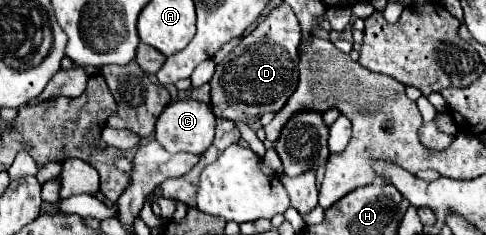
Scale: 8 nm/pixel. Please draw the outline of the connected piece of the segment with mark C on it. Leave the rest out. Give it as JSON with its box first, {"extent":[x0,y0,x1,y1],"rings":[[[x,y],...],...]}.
{"extent":[155,99,217,155],"rings":[[[181,99],[181,101],[169,103],[163,109],[163,113],[159,115],[157,127],[155,127],[155,139],[171,153],[185,151],[185,153],[201,155],[213,141],[215,123],[217,123],[217,119],[207,103],[195,101],[195,99]]]}

